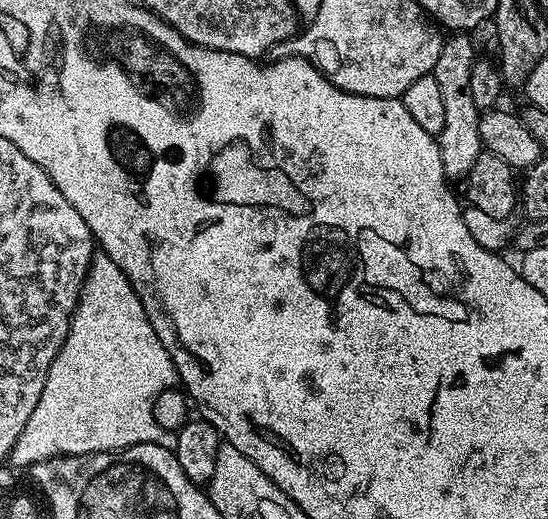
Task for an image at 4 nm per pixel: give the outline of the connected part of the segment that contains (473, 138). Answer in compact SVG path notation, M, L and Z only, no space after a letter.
M455 33L444 42L441 57L437 57L434 77L441 88L441 98L445 104L445 125L437 137L441 165L448 180L462 180L473 169L477 157L485 148L479 132L479 117L481 112L473 105L473 96L469 90L469 73L473 73L473 65L477 58L475 47L471 44L472 36L467 33Z

